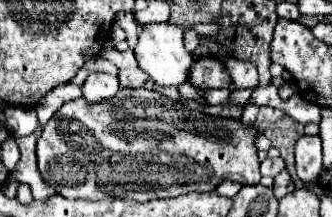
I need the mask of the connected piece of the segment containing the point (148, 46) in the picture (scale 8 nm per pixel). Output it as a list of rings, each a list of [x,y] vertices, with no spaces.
[[[158,23],[158,25],[144,27],[140,31],[138,45],[134,49],[136,61],[142,67],[142,71],[146,71],[152,77],[152,81],[160,87],[178,87],[190,79],[190,69],[194,65],[194,59],[186,51],[182,37],[184,37],[184,27],[172,23]]]

